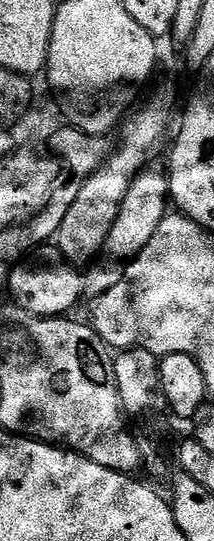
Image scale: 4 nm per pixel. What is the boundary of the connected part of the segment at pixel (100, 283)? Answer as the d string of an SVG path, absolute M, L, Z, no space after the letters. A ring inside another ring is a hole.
M150 166L138 173L132 186L128 186L128 194L124 194L120 214L116 214L116 222L112 222L112 230L108 234L108 242L104 242L101 256L85 269L84 292L87 297L97 298L108 294L116 282L126 277L128 266L140 254L140 250L152 242L152 234L160 230L160 222L168 214L169 195L170 181L165 171L157 172L154 166Z

